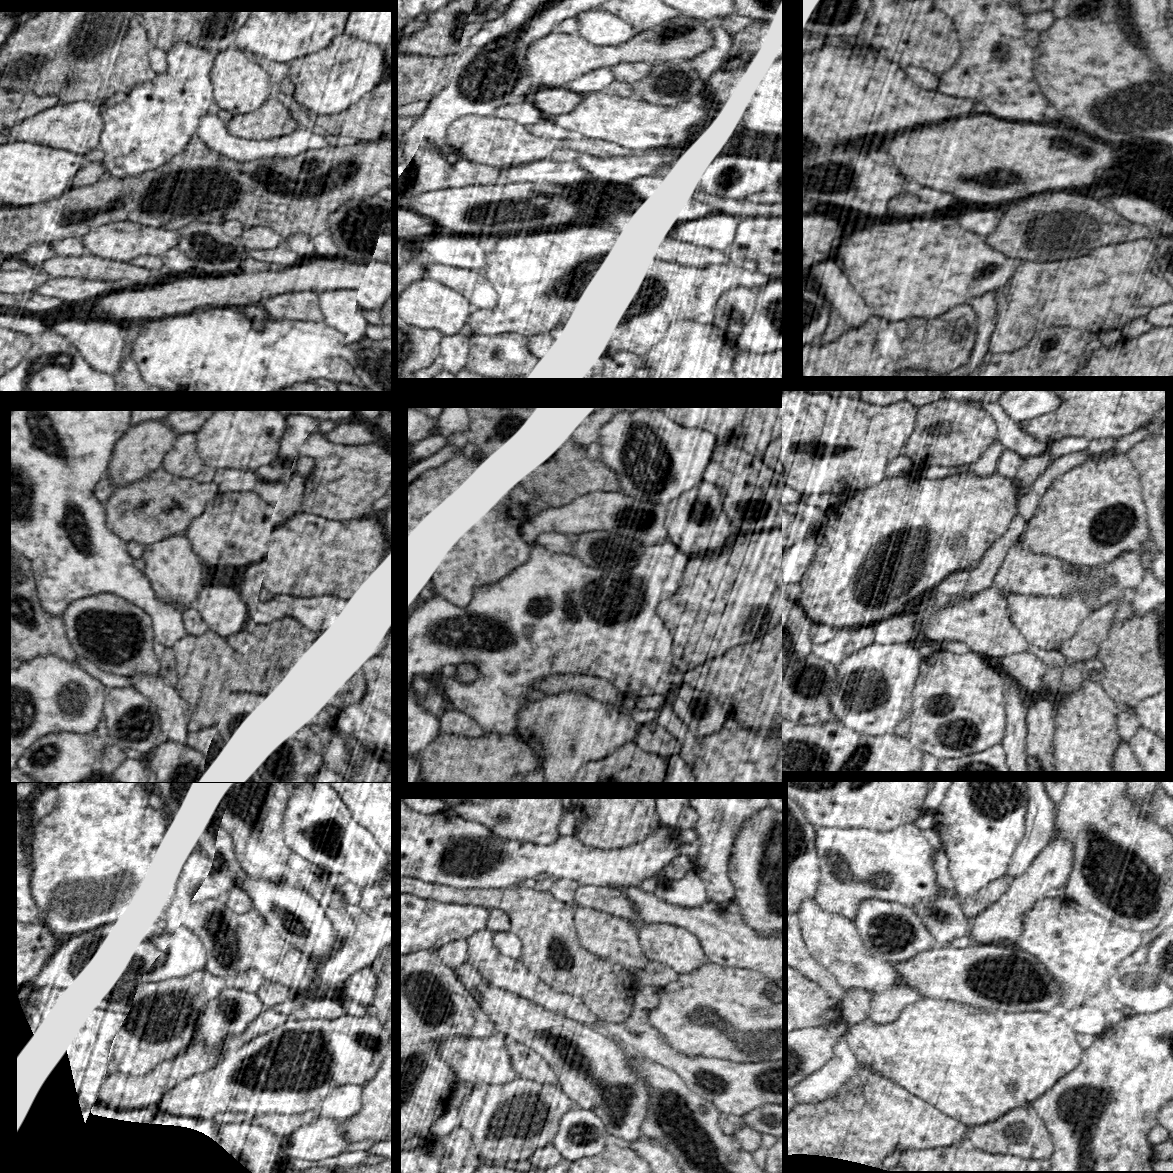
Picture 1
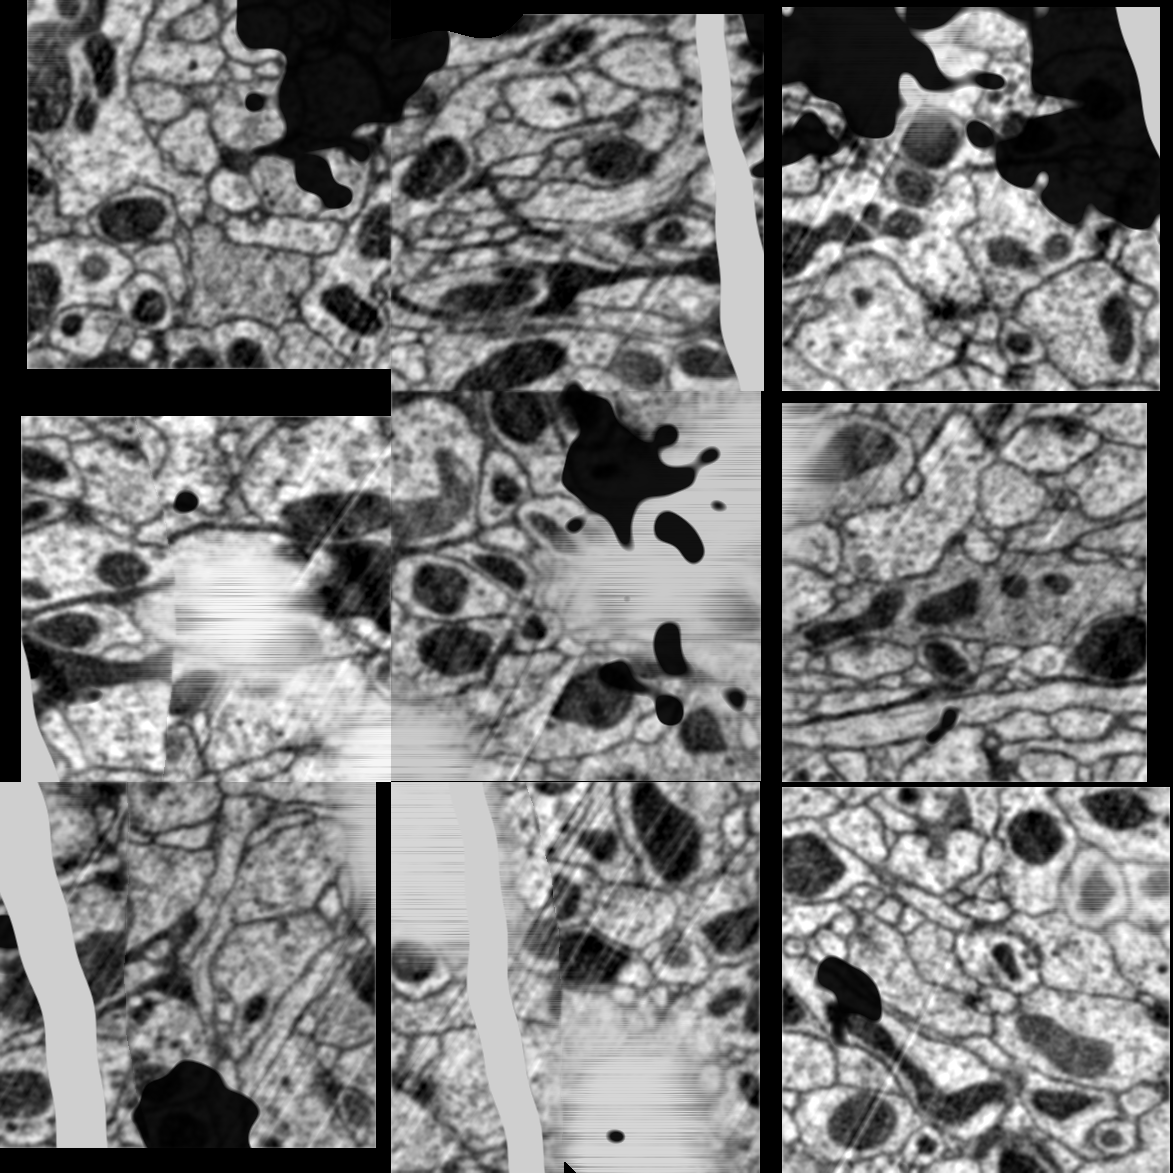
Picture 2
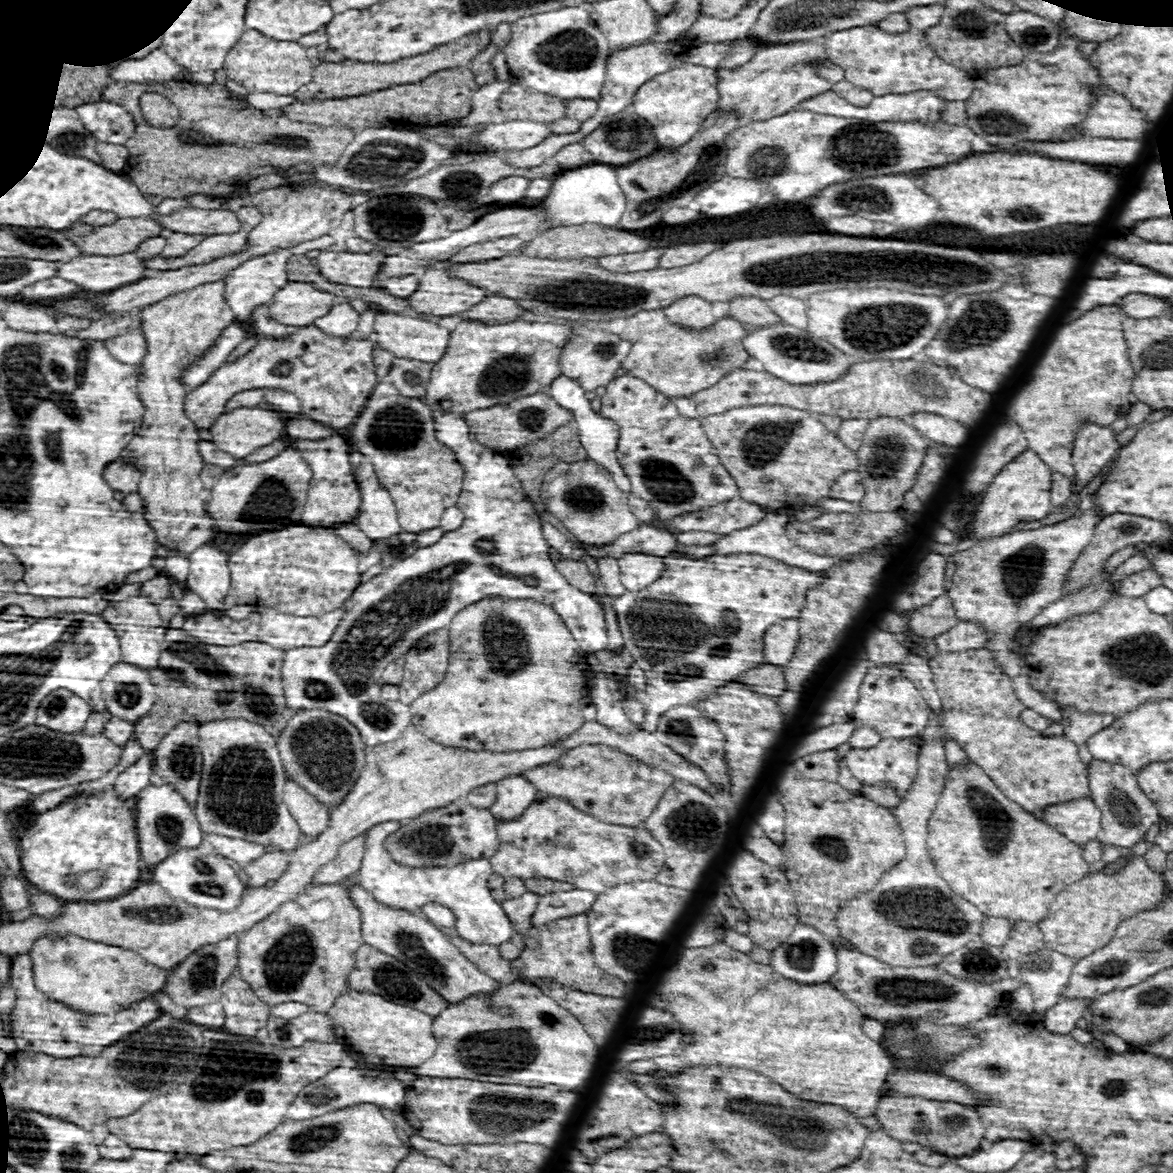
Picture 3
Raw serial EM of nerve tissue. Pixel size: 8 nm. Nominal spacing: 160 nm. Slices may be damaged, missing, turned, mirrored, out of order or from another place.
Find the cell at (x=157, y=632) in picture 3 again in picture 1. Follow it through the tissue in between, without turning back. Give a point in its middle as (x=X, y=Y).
(x=174, y=713)

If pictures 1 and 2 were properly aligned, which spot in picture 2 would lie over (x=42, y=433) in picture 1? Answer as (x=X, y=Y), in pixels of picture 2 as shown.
(x=77, y=28)

